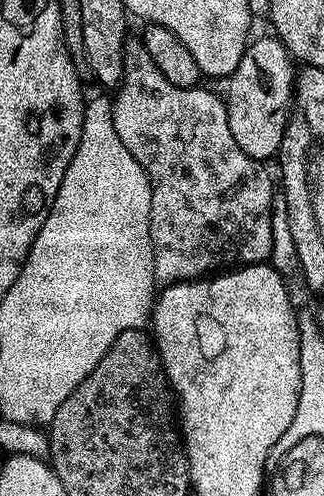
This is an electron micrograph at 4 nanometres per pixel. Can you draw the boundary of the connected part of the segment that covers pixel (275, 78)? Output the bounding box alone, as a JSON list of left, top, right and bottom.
[223,36,295,164]

